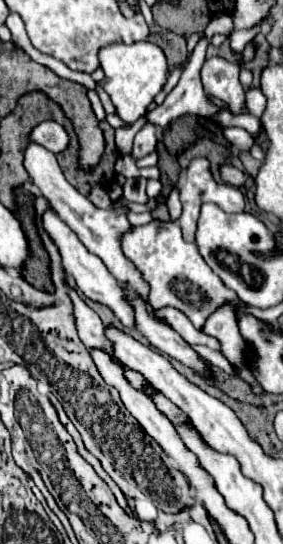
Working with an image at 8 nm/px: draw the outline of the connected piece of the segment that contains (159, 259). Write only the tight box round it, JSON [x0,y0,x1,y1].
[122,221,240,329]

